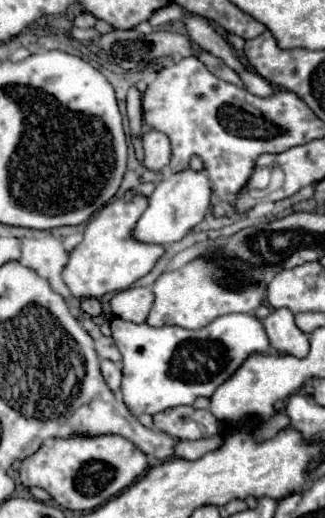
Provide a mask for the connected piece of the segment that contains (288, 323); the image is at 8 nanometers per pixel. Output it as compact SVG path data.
M275 309L263 319L269 343L279 353L293 353L305 357L309 353L309 337L297 329L289 309Z

